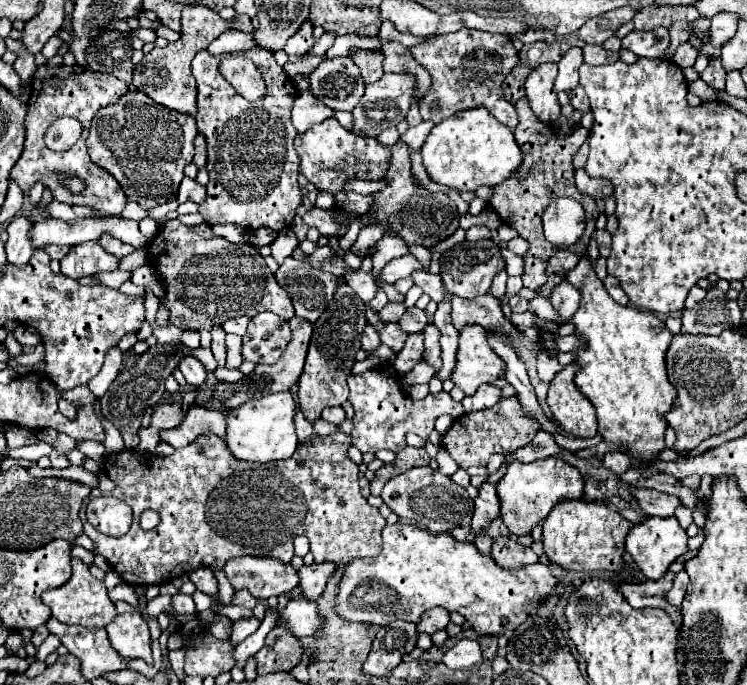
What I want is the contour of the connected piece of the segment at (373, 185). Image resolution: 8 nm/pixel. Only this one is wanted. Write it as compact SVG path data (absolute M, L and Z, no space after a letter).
M354 178L350 180L342 192L356 192L356 194L374 194L378 190L382 190L386 184L384 182L370 182L370 180L360 180L360 178Z

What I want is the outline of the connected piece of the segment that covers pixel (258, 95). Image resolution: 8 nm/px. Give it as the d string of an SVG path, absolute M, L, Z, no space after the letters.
M226 58L220 62L222 76L236 88L240 96L250 102L262 100L266 94L266 84L260 70L250 60L240 58Z

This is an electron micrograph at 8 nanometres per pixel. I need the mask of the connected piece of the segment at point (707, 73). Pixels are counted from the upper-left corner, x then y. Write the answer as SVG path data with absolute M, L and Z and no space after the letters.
M714 58L710 60L708 68L700 74L700 78L714 90L722 90L724 88L724 78L726 78L726 70L722 66L722 60L720 58Z

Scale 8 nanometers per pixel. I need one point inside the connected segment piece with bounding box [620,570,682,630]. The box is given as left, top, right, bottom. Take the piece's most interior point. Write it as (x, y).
(652, 593)

